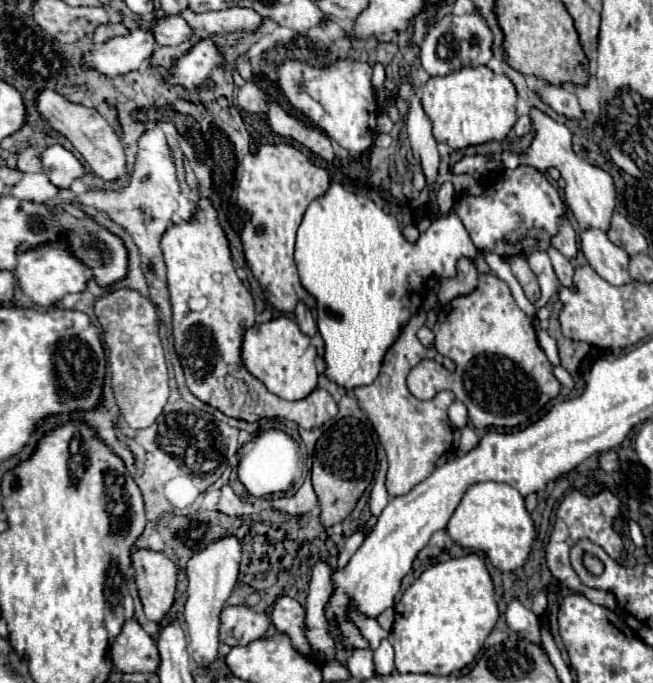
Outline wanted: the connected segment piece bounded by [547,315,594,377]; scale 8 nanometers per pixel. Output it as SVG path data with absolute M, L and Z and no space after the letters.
M555 315L549 319L549 329L547 329L547 331L549 331L549 335L557 341L559 357L561 357L561 367L565 367L565 369L575 377L581 359L583 359L587 353L590 356L592 356L592 354L594 355L592 346L589 351L589 345L587 345L587 343L573 341L573 339L565 337L565 335L561 333L561 327L559 327L559 321L557 321Z

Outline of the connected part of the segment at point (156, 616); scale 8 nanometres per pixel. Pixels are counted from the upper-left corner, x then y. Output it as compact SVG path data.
M135 549L131 561L143 611L149 621L159 623L173 605L177 567L165 553L153 549Z

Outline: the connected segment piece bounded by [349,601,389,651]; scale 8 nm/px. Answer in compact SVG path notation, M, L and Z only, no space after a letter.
M351 601L351 605L349 605L349 617L351 617L353 625L361 631L361 635L369 641L369 647L371 647L373 651L379 647L381 639L385 639L385 637L389 635L389 631L385 631L385 629L377 623L377 619L361 615L361 613L355 609L355 603L353 603L353 601Z

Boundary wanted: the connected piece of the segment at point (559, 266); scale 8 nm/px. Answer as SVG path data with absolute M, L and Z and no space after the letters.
M549 247L549 251L547 251L547 255L551 257L551 263L553 263L553 269L555 269L555 275L559 277L559 281L561 281L561 285L565 285L565 287L569 287L571 283L573 283L573 273L575 273L575 269L573 269L573 265L571 265L571 261L569 259L565 259L555 247Z

